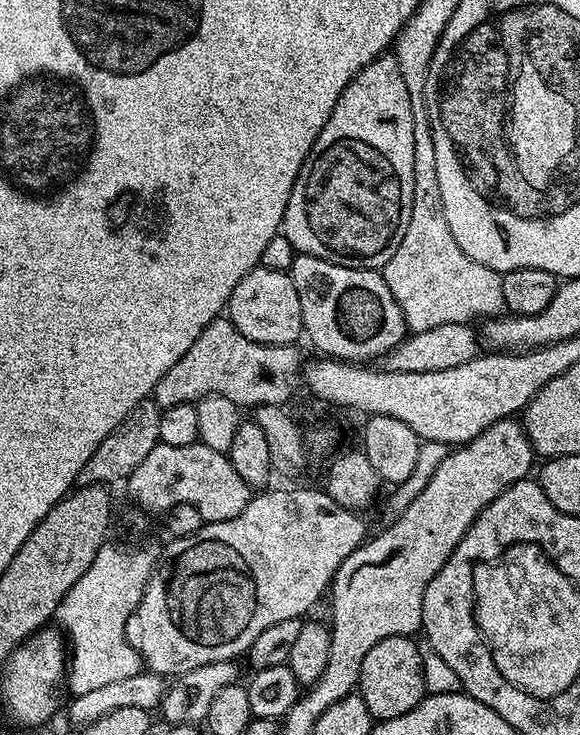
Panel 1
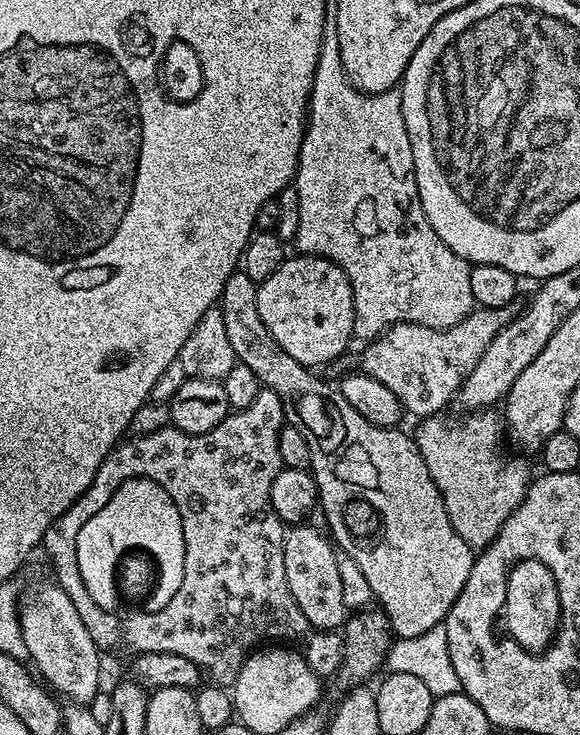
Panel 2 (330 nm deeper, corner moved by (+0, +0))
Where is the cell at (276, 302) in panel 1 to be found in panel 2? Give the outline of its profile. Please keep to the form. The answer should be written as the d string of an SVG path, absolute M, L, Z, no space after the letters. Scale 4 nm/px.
M296 254L292 257L285 259L282 266L278 266L278 270L274 270L274 274L270 274L270 278L266 278L262 281L256 289L258 294L258 302L256 303L256 309L258 314L262 314L262 322L266 326L266 330L274 338L274 342L278 342L278 346L282 346L282 350L286 350L286 354L290 354L290 358L294 358L299 364L305 366L316 366L312 364L328 364L331 360L336 360L344 351L348 348L348 343L353 343L354 337L352 331L354 330L354 294L352 293L352 287L348 281L348 276L341 268L339 268L334 262L330 262L326 258L321 256L305 256L303 254Z

